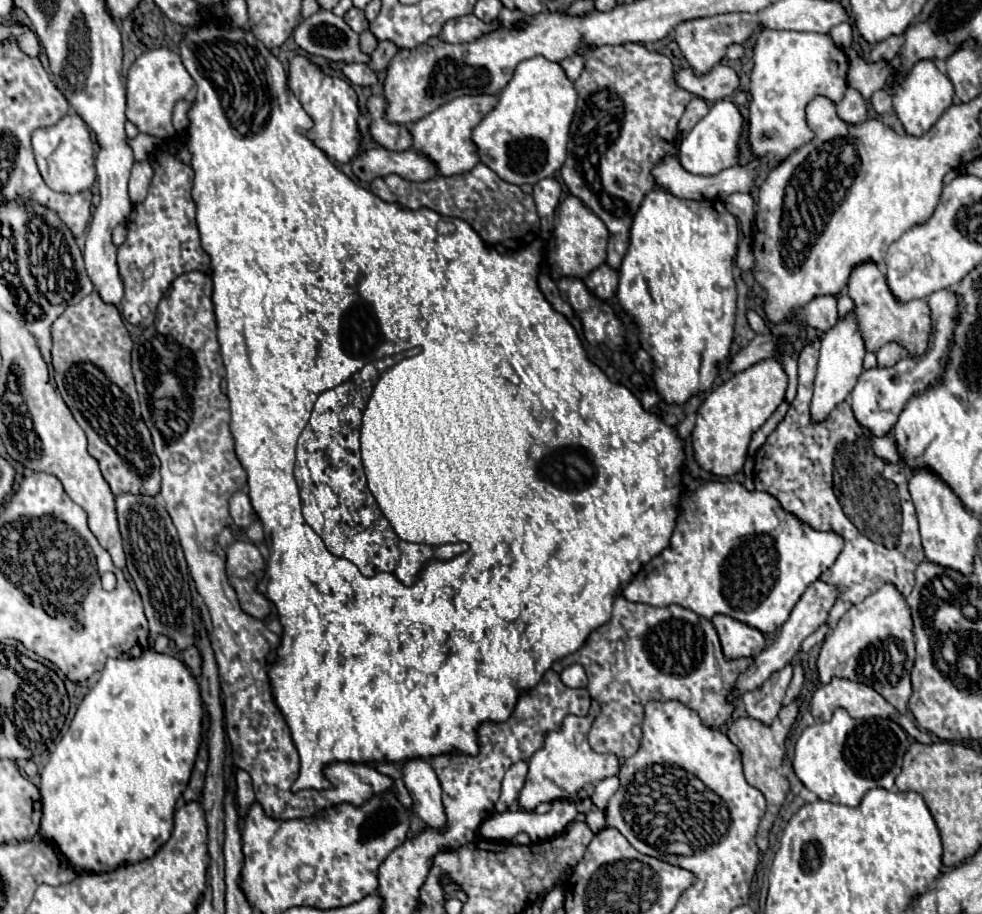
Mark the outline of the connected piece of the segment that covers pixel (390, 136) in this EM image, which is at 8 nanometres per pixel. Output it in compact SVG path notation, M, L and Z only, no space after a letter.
M370 97L366 101L366 109L370 113L370 137L390 151L406 151L412 147L412 137L408 127L404 125L392 125L384 119L384 97Z

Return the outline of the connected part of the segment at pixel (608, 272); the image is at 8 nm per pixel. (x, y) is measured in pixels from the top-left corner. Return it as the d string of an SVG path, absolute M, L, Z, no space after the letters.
M602 265L598 267L596 271L592 271L586 279L584 279L588 291L602 299L602 301L608 301L614 293L616 293L616 285L618 285L618 273L614 269L610 269L608 265Z

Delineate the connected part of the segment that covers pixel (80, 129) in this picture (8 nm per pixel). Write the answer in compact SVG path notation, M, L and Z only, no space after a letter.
M70 113L70 115L64 115L64 119L60 119L60 123L52 127L36 129L32 133L32 147L34 147L40 175L50 189L62 191L62 193L78 193L92 187L96 179L94 147L92 147L90 131L84 119L80 119L80 115Z

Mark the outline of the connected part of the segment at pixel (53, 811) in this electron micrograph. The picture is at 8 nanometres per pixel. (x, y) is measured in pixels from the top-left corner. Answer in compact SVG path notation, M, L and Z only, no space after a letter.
M146 649L136 659L108 659L98 683L88 691L88 695L80 703L80 707L78 707L72 723L70 723L68 733L56 745L56 749L50 755L50 761L46 763L46 767L40 773L40 795L42 795L40 835L60 849L60 853L68 859L68 863L72 865L72 869L76 873L114 871L116 867L140 863L140 861L156 855L156 851L168 841L168 837L172 833L174 807L176 807L176 801L180 799L182 791L188 785L190 771L194 767L196 753L198 753L198 747L200 747L200 741L202 741L202 719L204 719L204 707L202 707L198 683L180 659L160 655L152 649Z

